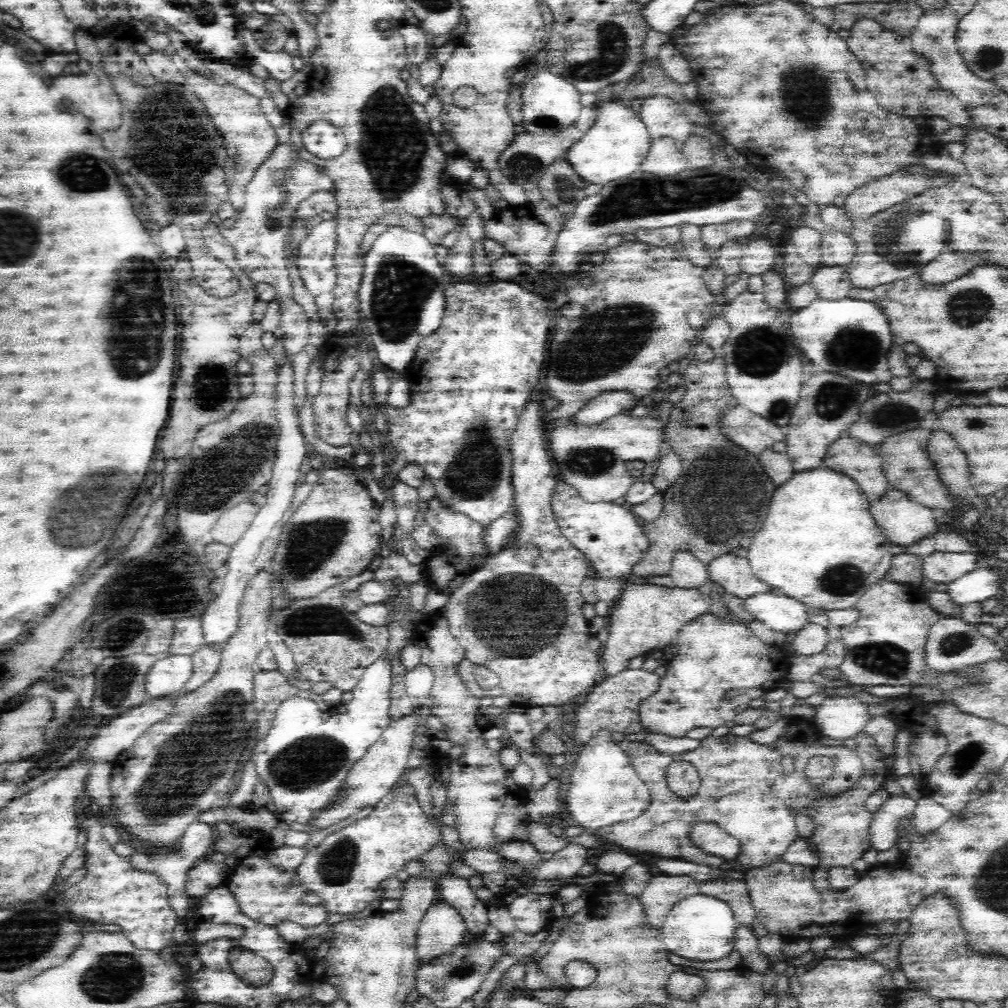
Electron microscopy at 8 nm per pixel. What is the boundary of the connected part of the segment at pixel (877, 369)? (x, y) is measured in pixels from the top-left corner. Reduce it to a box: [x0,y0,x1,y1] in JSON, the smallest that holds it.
[788,298,894,388]

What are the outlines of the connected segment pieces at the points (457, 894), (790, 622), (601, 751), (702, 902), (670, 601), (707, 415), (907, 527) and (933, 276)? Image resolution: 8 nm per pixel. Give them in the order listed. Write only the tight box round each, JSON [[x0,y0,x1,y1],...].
[[440,876,490,942],[742,594,812,636],[562,726,652,834],[662,894,738,962],[600,584,714,676],[632,356,778,578],[868,488,940,548],[922,248,1000,284]]

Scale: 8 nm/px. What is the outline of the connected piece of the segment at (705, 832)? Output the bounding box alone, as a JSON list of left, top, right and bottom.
[692,824,740,860]

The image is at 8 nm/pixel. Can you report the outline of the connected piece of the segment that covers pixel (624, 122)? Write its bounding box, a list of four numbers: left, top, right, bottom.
[566,102,650,186]

